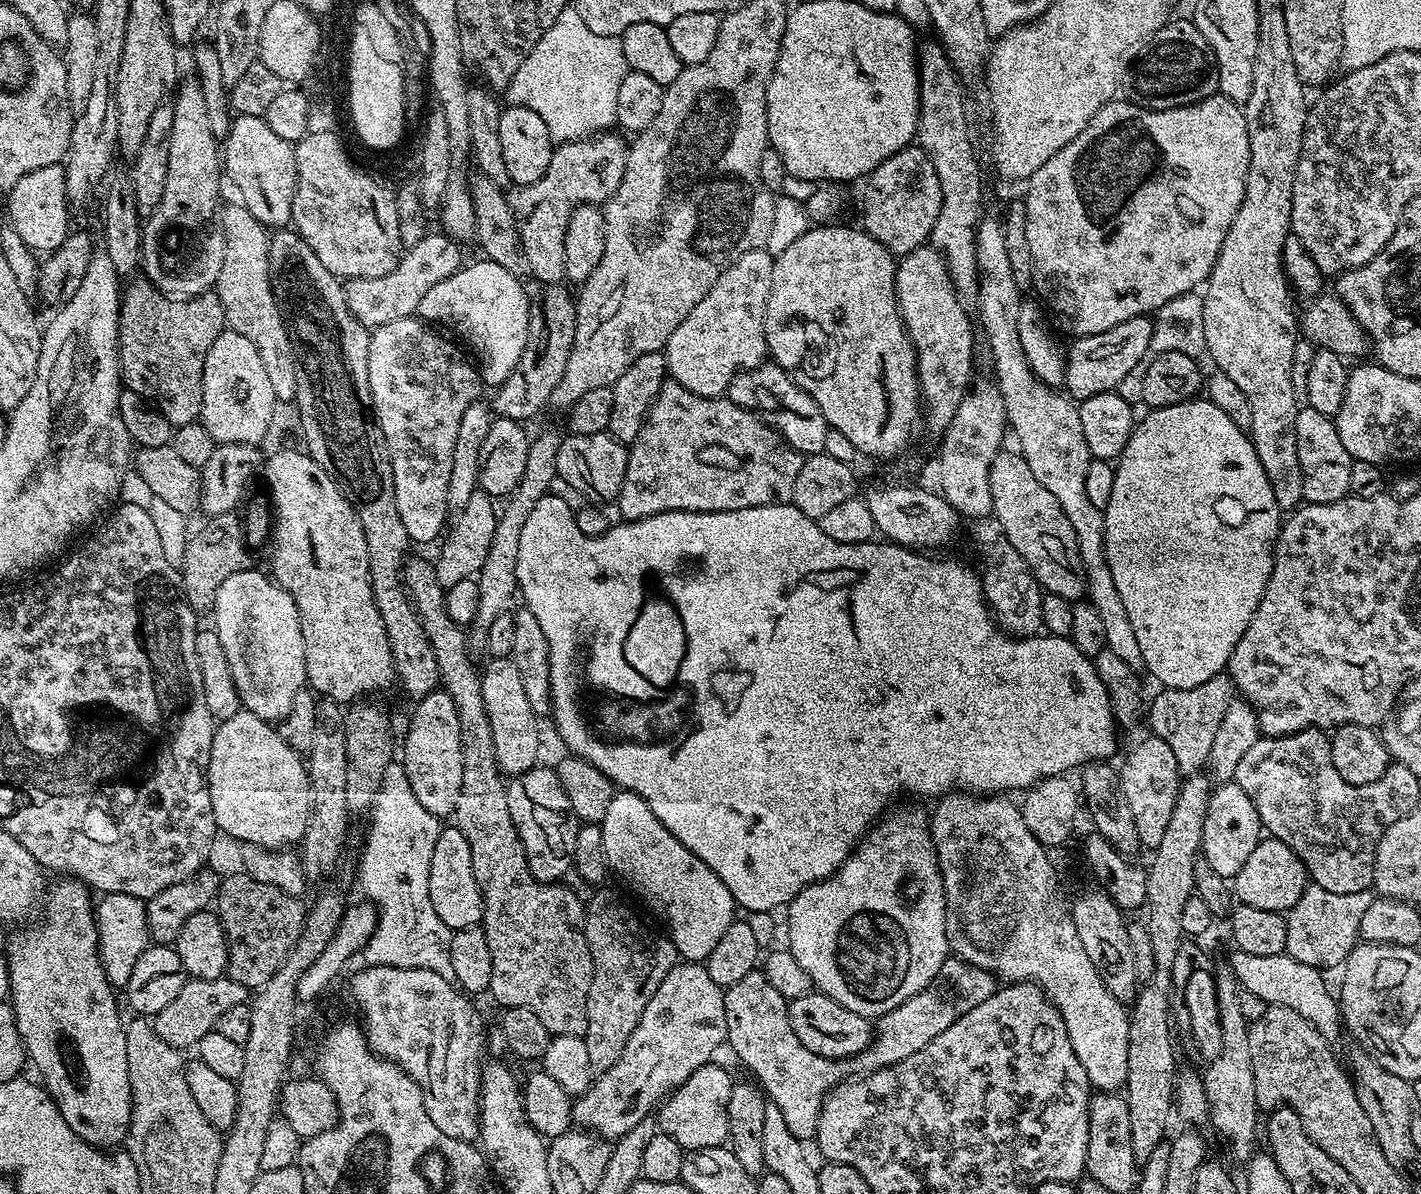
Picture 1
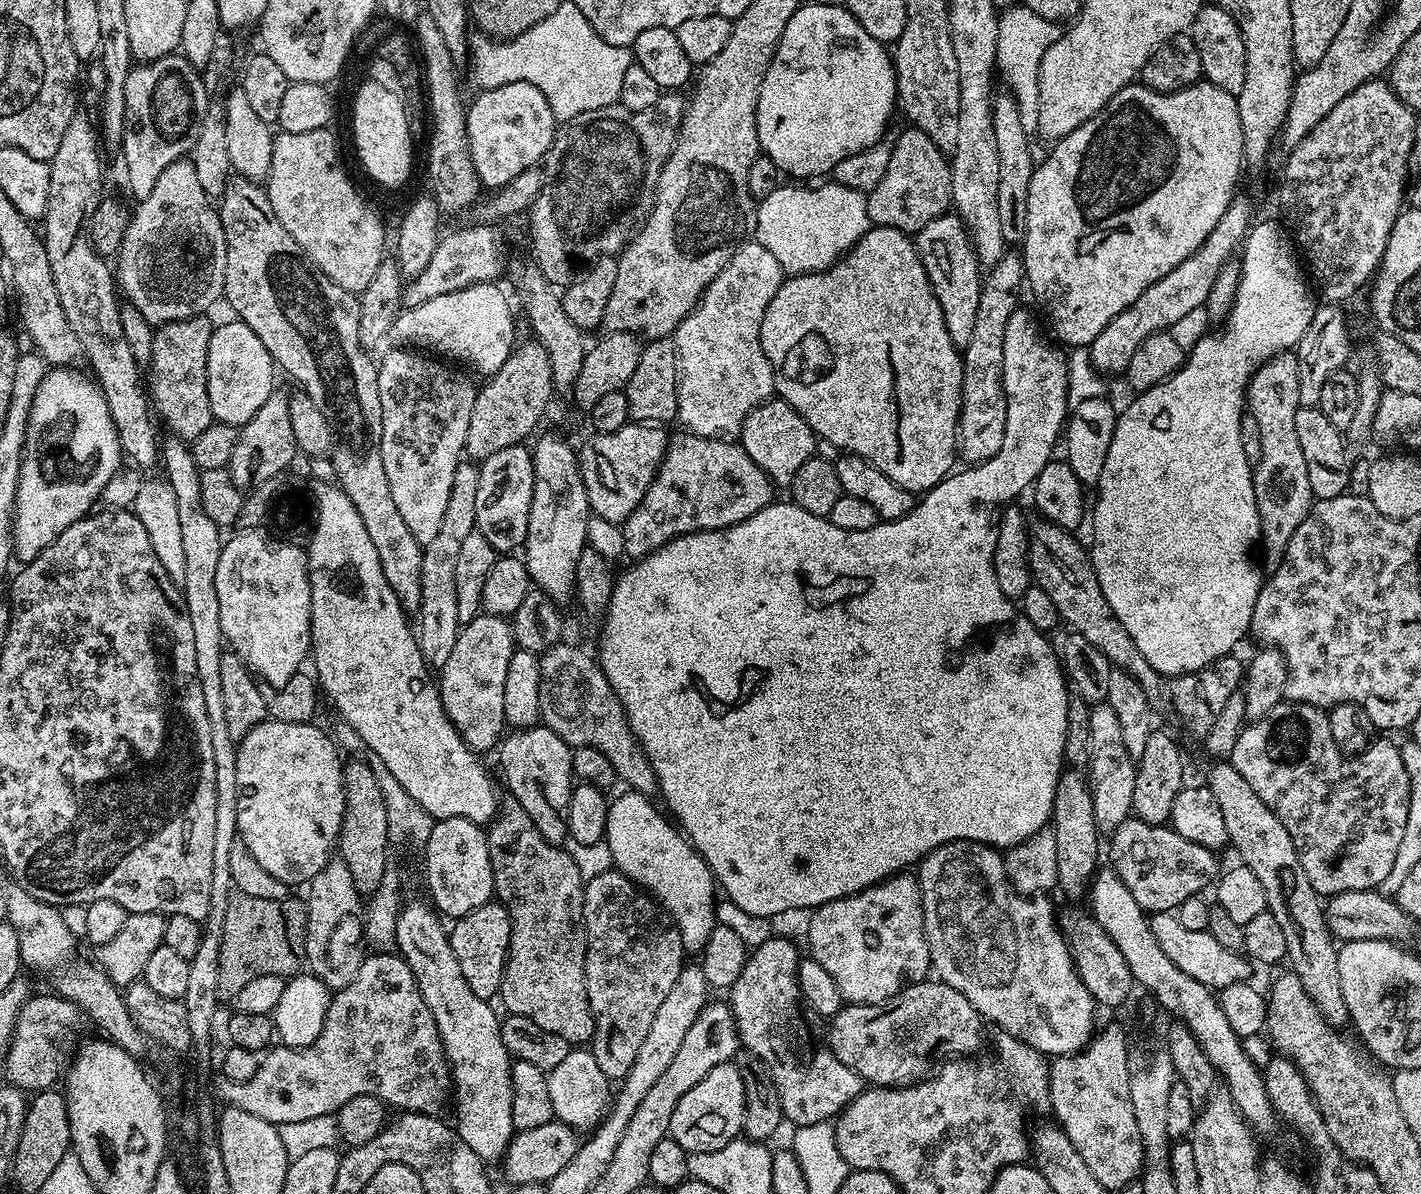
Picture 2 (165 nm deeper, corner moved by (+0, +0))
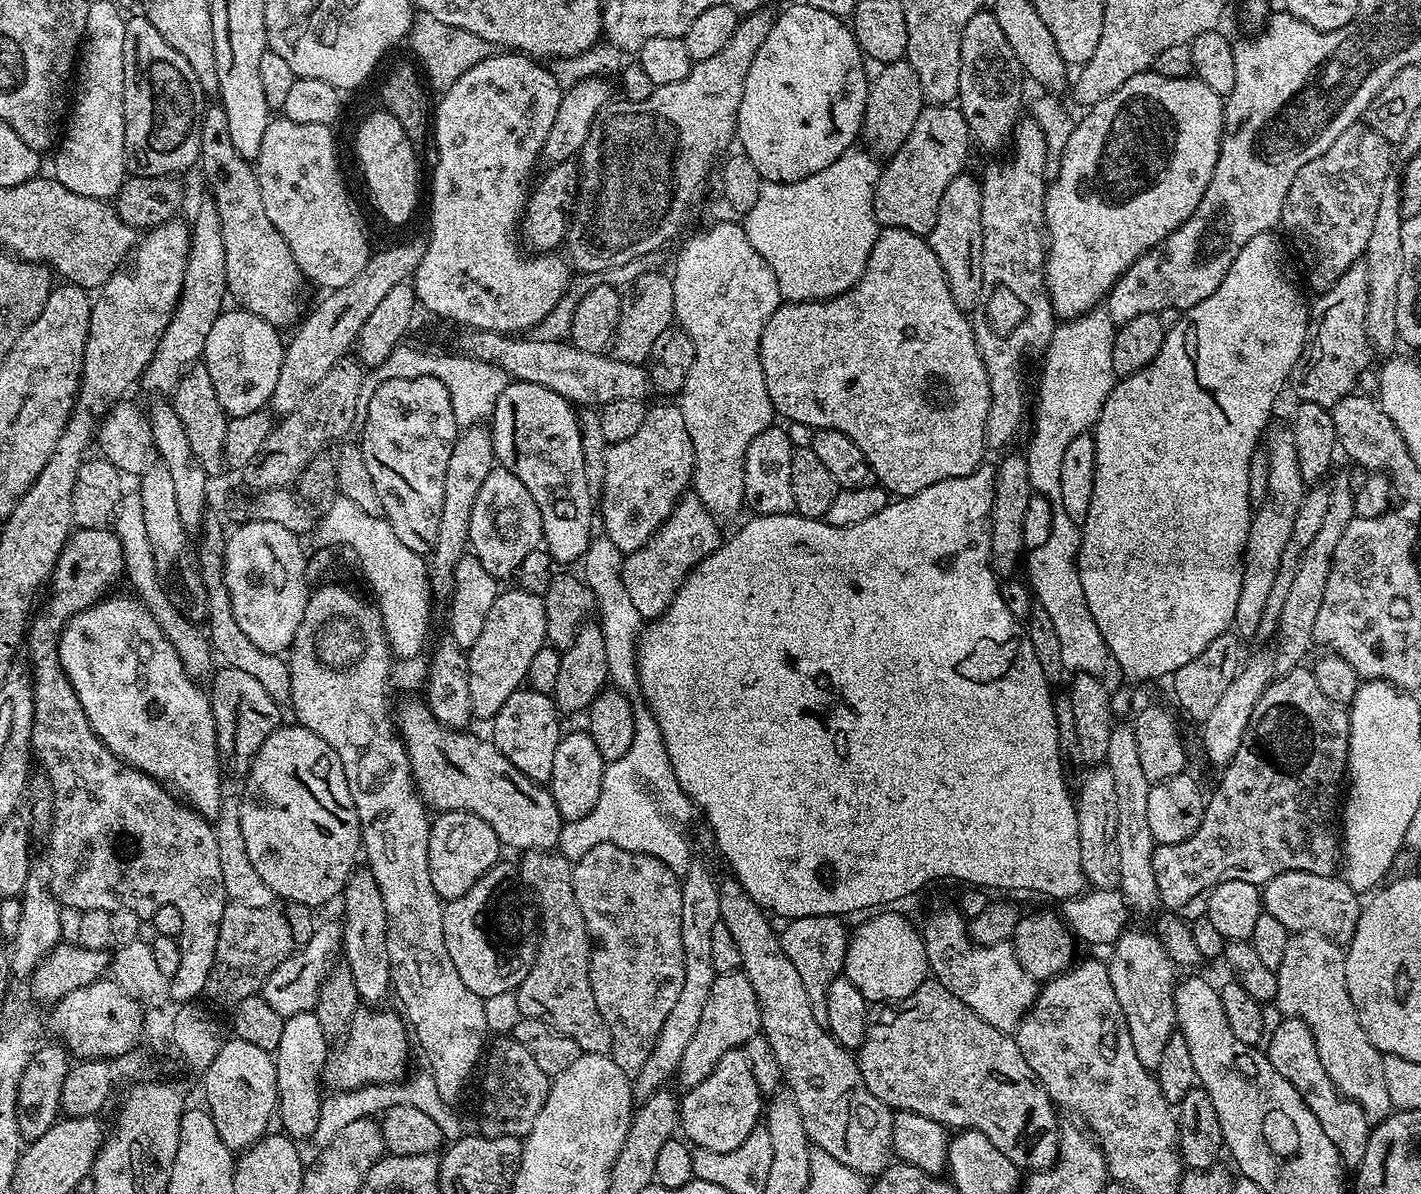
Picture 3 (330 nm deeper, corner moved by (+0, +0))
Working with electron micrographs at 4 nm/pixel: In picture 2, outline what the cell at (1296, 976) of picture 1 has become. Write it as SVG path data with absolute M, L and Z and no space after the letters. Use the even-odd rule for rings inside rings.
M1153 912L1150 923L1154 938L1158 946L1162 946L1166 958L1170 958L1170 962L1174 962L1174 966L1178 966L1182 974L1190 974L1194 982L1202 982L1202 986L1219 990L1226 986L1244 984L1247 976L1252 972L1253 965L1247 955L1222 946L1222 942L1217 942L1208 931L1186 930L1186 926L1182 926L1182 922L1178 922L1178 918L1173 913Z

